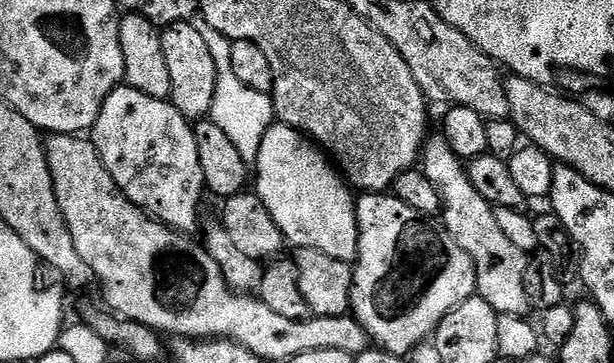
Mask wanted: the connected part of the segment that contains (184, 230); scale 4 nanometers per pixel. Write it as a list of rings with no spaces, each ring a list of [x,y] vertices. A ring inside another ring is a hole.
[[[124,84],[112,90],[107,96],[107,100],[103,104],[103,108],[99,112],[99,116],[95,120],[91,131],[91,141],[93,147],[99,152],[99,156],[103,160],[103,168],[107,168],[107,172],[111,172],[111,180],[115,180],[115,184],[127,196],[127,200],[131,200],[131,204],[135,204],[139,209],[150,214],[152,218],[162,222],[164,226],[170,226],[176,230],[178,234],[192,235],[193,229],[198,229],[199,218],[197,222],[197,213],[201,210],[201,197],[206,197],[205,181],[203,180],[203,168],[199,164],[199,148],[195,148],[195,136],[193,135],[193,126],[190,119],[184,118],[183,115],[173,107],[173,103],[163,98],[152,98],[151,96],[143,96],[143,92],[135,92],[135,88]]]

